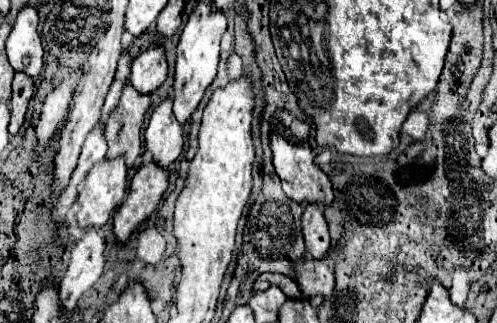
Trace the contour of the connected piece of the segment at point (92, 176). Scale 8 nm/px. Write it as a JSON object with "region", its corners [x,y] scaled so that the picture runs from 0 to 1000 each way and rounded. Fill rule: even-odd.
{"region":[[[209,489],[197,508],[189,508],[189,520],[181,520],[161,601],[157,601],[157,625],[161,625],[161,650],[153,663],[161,706],[201,706],[221,681],[221,663],[241,638],[241,625],[249,619],[254,601],[254,508],[241,489]]]}

